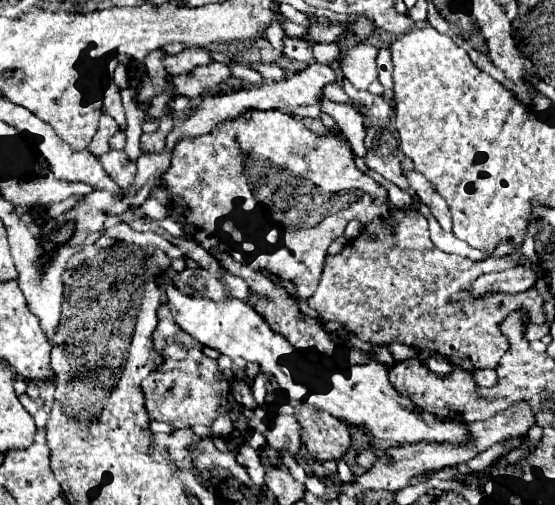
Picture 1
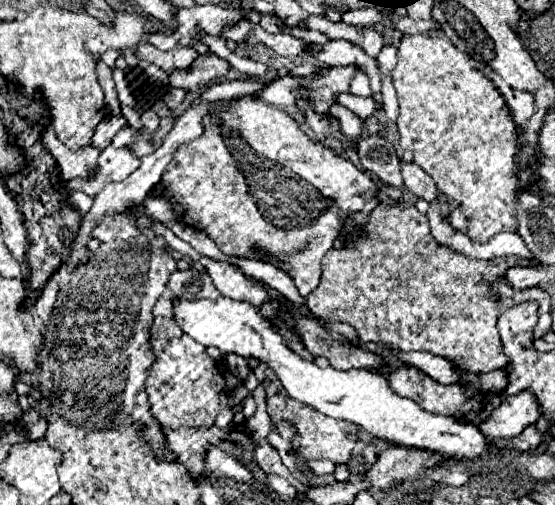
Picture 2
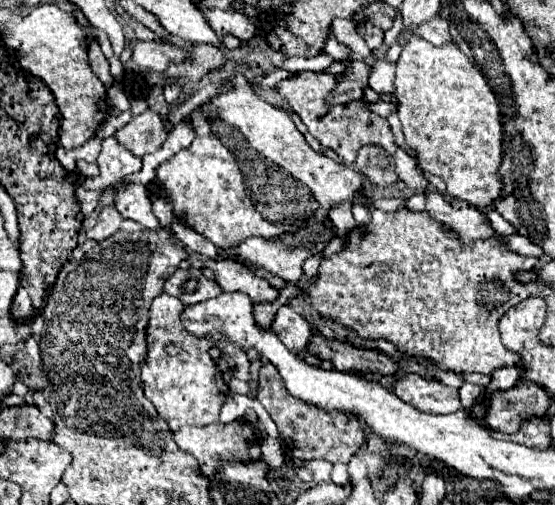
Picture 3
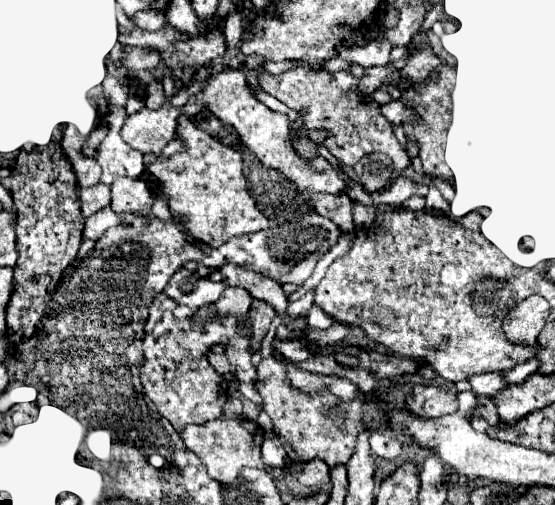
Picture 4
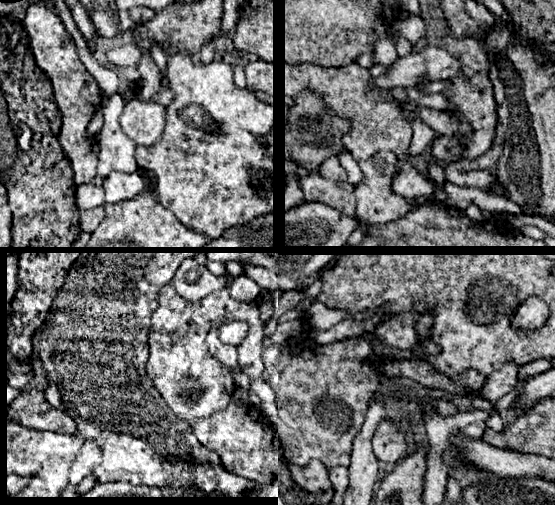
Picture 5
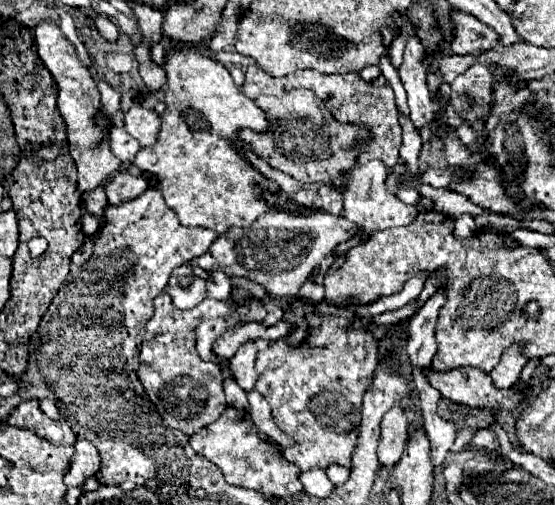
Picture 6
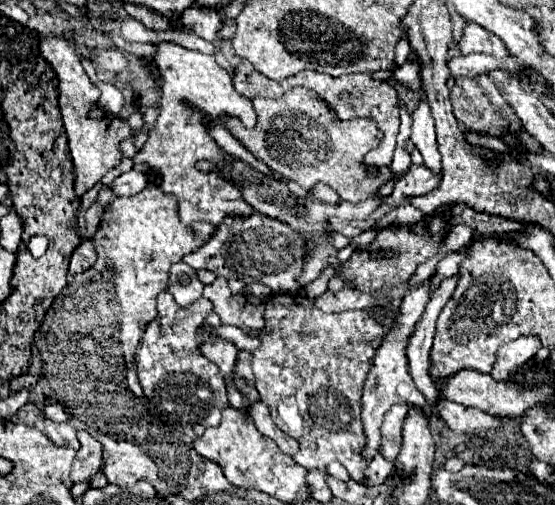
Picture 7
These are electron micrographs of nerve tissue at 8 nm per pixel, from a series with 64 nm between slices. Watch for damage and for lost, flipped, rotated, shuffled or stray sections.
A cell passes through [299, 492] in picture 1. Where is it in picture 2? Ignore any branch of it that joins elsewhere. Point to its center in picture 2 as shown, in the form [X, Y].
[286, 491]

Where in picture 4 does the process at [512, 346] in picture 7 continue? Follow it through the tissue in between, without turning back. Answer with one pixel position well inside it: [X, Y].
[486, 385]

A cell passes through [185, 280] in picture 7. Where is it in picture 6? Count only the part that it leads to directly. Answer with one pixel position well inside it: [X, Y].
[187, 290]

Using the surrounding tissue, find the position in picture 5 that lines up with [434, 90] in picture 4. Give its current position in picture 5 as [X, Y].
[441, 83]

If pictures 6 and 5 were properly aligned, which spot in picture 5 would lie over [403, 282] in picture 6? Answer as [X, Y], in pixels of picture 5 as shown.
[403, 284]

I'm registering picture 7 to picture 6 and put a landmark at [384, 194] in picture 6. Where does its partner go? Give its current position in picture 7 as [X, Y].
[384, 194]

